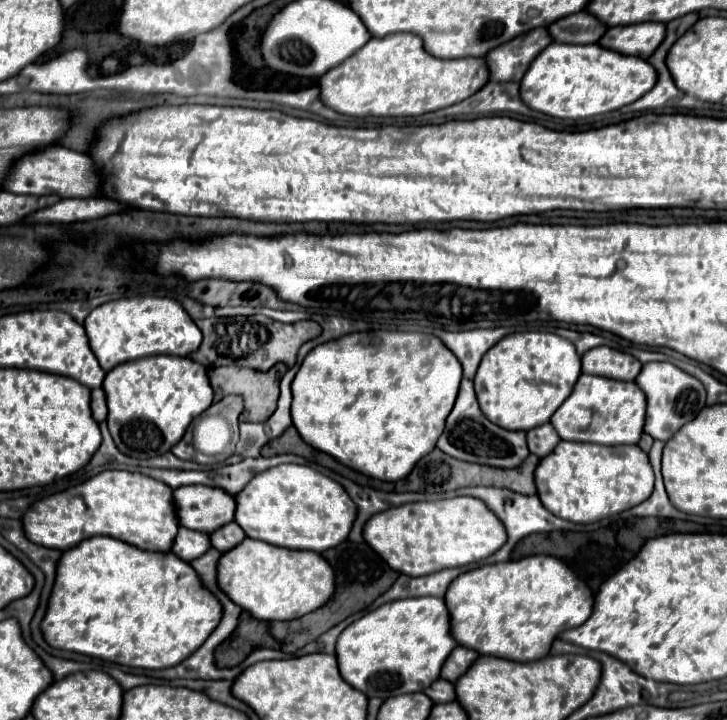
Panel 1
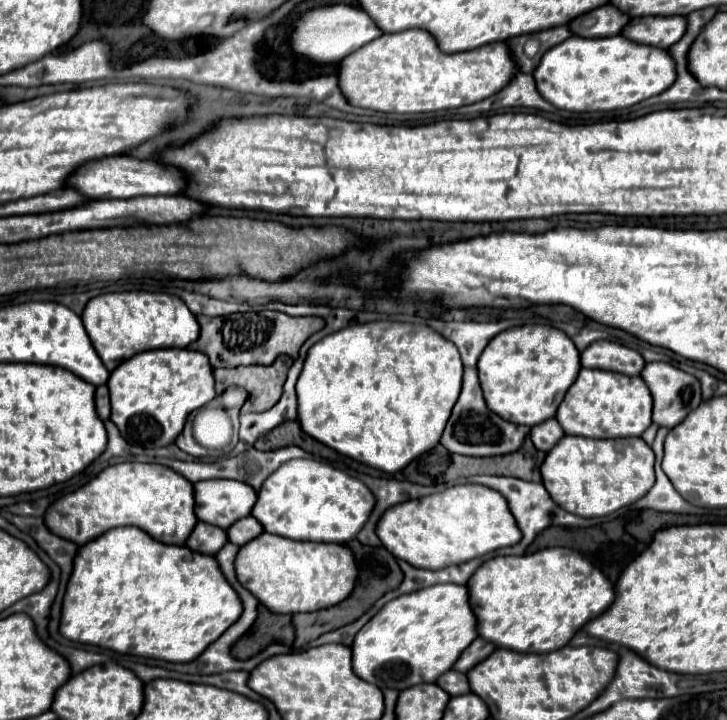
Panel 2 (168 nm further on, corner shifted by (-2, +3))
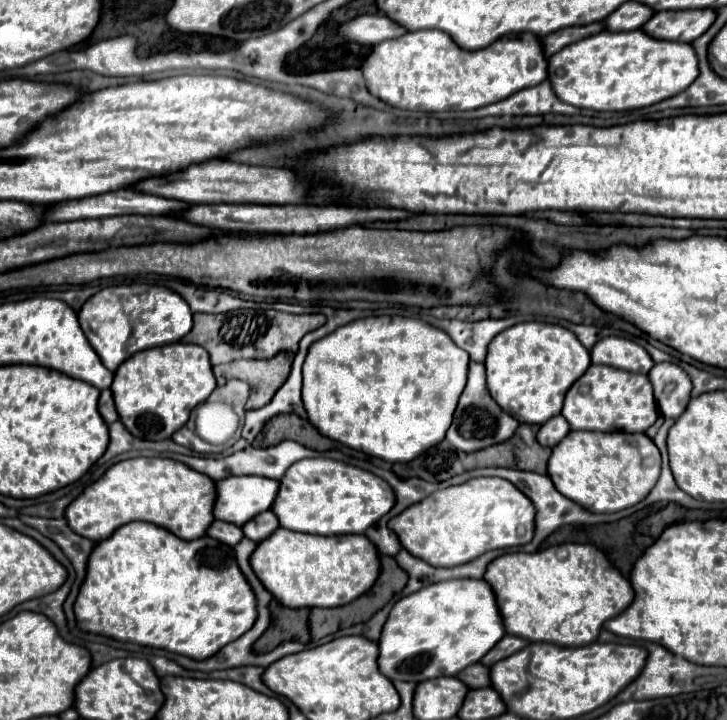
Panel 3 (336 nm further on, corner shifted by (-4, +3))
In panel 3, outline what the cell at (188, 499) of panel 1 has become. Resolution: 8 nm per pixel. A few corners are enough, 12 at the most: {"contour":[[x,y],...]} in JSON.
{"contour":[[259,476],[215,482],[213,516],[243,526],[275,498]]}

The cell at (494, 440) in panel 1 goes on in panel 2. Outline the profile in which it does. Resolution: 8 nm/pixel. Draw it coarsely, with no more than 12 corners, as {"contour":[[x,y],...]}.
{"contour":[[477,368],[463,390],[441,444],[465,456],[515,452],[527,426],[487,408]]}

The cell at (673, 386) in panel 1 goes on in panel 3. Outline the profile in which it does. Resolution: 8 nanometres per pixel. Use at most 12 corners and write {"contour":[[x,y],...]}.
{"contour":[[661,362],[649,380],[663,418],[677,420],[691,400],[691,378]]}

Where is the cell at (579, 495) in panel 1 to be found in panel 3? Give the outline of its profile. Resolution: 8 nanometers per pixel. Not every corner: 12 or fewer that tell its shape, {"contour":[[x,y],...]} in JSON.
{"contour":[[569,432],[555,488],[589,512],[641,502],[661,456],[645,434]]}

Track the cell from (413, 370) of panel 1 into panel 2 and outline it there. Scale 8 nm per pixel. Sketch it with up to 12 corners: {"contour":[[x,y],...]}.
{"contour":[[365,322],[307,352],[299,424],[387,474],[439,444],[457,348]]}

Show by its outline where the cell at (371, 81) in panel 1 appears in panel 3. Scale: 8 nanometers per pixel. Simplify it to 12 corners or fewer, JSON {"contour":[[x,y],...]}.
{"contour":[[405,32],[361,64],[401,110],[475,110],[547,78],[533,34]]}

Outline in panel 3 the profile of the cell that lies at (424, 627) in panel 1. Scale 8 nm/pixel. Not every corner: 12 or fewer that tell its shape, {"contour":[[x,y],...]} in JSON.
{"contour":[[485,580],[401,598],[377,640],[391,682],[453,676],[503,638]]}

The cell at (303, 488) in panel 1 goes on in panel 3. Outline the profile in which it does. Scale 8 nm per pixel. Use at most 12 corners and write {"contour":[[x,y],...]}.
{"contour":[[295,462],[271,512],[287,530],[363,534],[393,504],[379,476]]}

